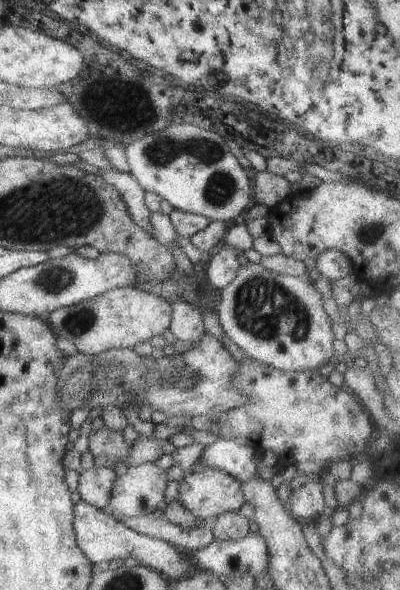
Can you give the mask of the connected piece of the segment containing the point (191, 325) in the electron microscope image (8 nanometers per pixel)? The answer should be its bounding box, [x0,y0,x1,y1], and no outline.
[169,297,206,344]

